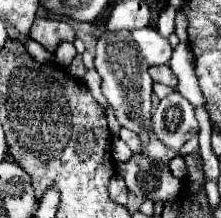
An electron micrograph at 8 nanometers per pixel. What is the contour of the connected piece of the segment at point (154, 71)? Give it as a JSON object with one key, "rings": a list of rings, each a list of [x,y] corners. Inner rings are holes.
{"rings":[[[168,64],[152,66],[152,68],[150,68],[150,76],[152,76],[154,82],[162,82],[162,84],[166,84],[166,86],[170,86],[170,88],[176,88],[176,84],[178,84],[178,80],[176,80],[176,76],[174,76],[174,72],[170,70]]]}

